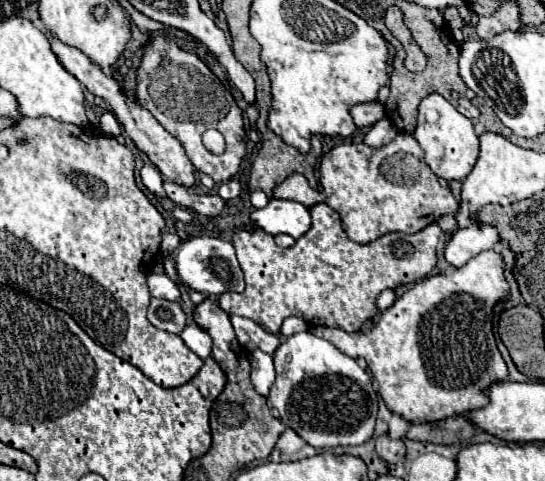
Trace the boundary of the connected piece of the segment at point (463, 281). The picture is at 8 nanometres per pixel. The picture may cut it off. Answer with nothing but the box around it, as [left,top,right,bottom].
[309,249,509,423]

